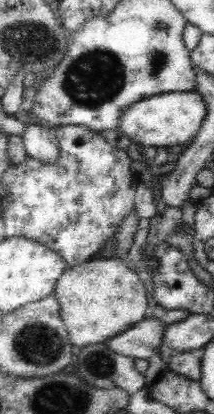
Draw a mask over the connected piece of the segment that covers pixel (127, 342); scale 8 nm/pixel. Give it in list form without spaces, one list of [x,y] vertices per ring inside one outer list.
[[[144,318],[123,333],[117,333],[111,339],[103,341],[109,350],[119,355],[134,360],[149,360],[149,368],[144,373],[148,388],[157,383],[161,373],[165,371],[165,364],[159,357],[159,343],[163,339],[163,327],[165,324],[159,322],[159,319]]]

